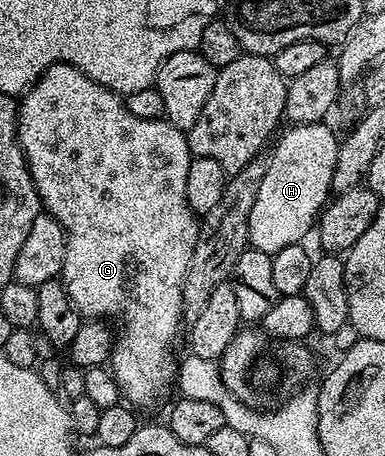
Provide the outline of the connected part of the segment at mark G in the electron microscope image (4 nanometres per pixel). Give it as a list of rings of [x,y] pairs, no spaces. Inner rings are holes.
[[[54,63],[34,82],[34,86],[21,96],[18,103],[18,143],[22,146],[22,152],[30,170],[30,179],[36,185],[45,214],[51,215],[66,230],[66,260],[62,266],[60,278],[66,284],[68,297],[73,301],[74,308],[91,320],[111,321],[110,319],[114,319],[119,329],[118,331],[116,329],[114,349],[110,353],[108,367],[118,385],[121,398],[135,408],[152,406],[157,399],[164,398],[169,391],[172,391],[172,384],[176,379],[176,363],[175,360],[170,360],[170,346],[173,345],[174,338],[178,335],[178,326],[183,326],[184,323],[182,282],[185,274],[188,273],[193,250],[196,249],[200,222],[199,216],[195,215],[186,200],[188,165],[192,156],[190,147],[186,144],[185,134],[179,127],[173,127],[172,124],[167,123],[165,118],[132,117],[132,113],[128,113],[123,96],[92,81],[83,71],[70,63]]]

